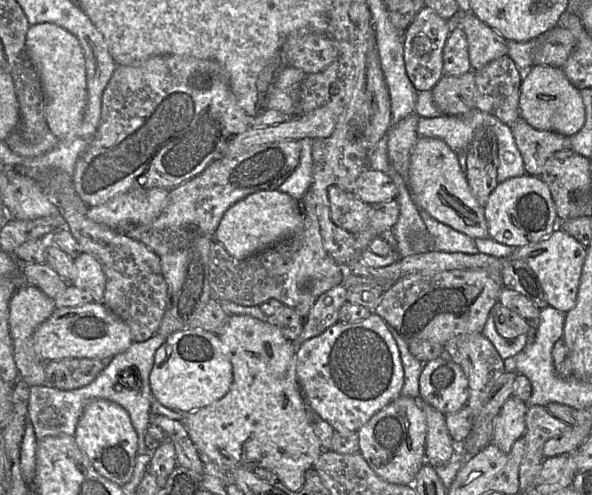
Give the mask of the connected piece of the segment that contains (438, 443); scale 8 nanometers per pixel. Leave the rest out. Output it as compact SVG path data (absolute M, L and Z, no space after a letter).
M420 400L427 425L425 462L438 467L452 456L453 440L446 426L446 415Z

